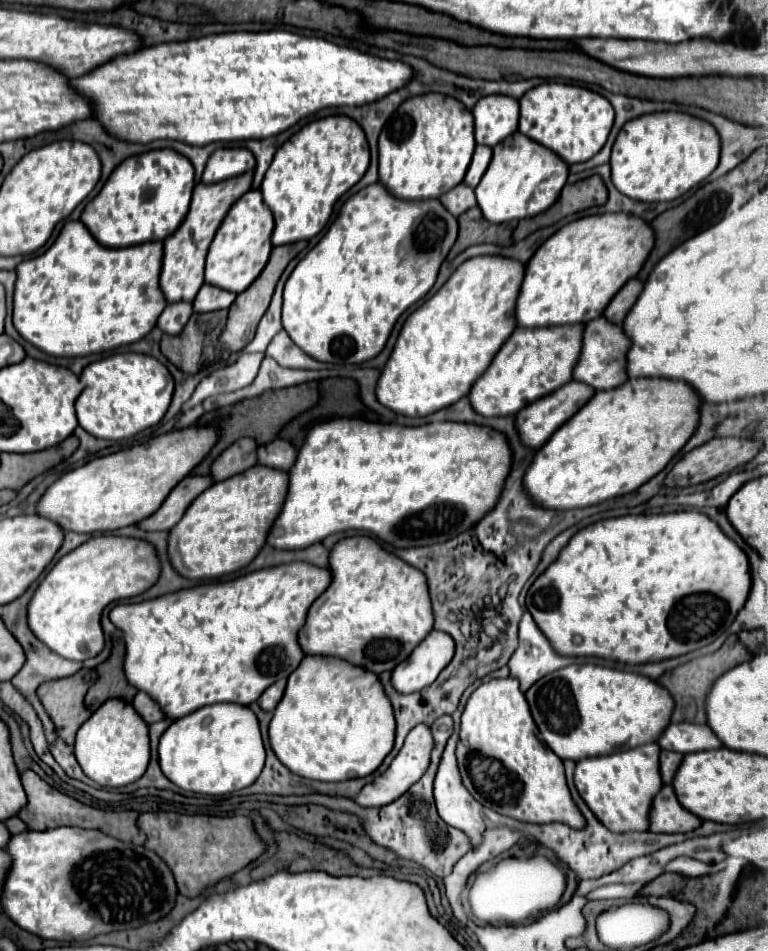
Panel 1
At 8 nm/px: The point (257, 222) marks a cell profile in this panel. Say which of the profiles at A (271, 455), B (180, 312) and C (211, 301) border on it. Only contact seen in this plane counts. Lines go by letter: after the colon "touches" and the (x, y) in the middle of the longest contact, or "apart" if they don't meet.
A: apart
B: apart
C: touches (220, 287)

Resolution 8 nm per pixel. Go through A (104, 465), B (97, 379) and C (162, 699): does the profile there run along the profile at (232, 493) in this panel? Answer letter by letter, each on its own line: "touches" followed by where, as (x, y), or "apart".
A: apart
B: apart
C: touches (207, 580)

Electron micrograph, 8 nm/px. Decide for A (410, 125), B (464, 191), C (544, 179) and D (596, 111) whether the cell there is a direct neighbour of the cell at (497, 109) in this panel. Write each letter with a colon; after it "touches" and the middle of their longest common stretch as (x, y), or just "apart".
A: touches (473, 127)
B: apart
C: touches (504, 139)
D: touches (519, 115)

